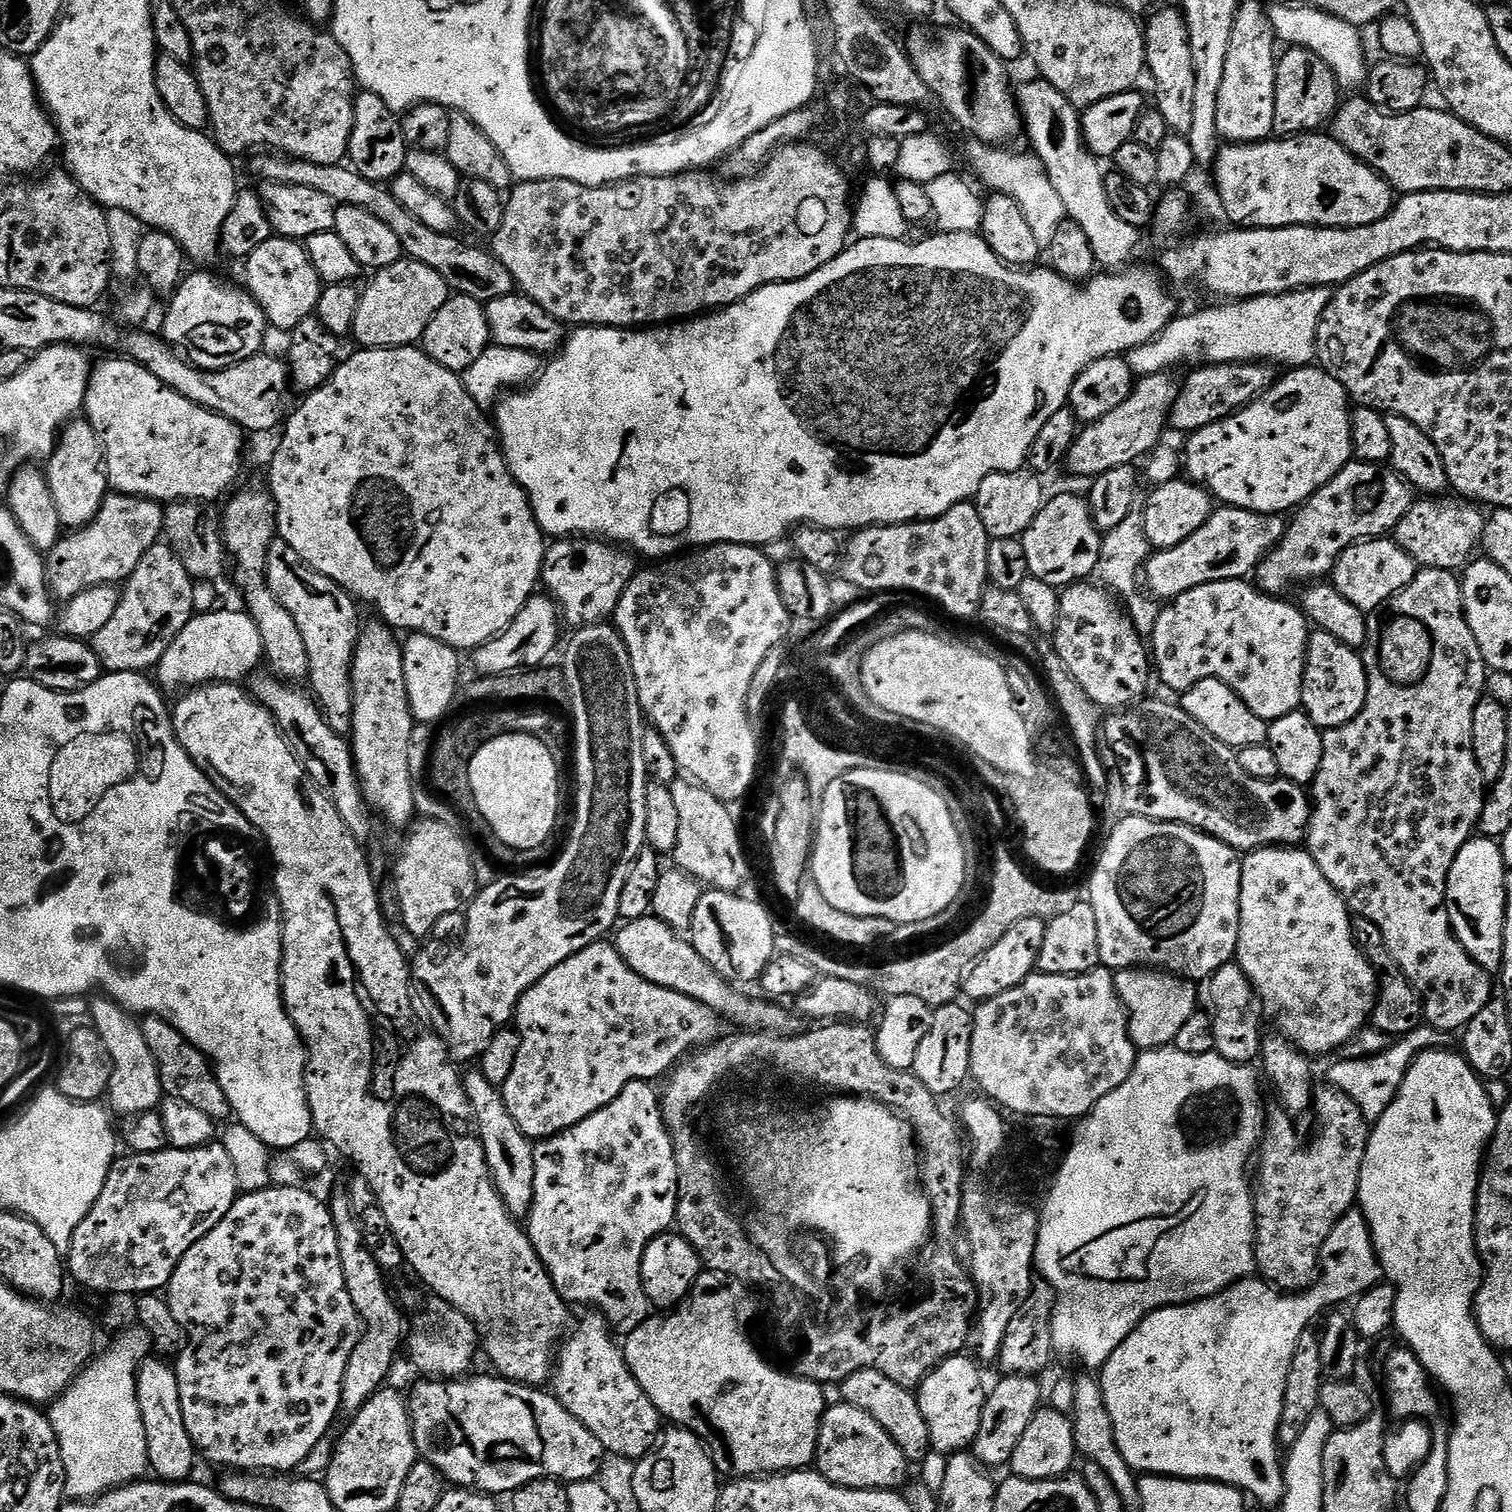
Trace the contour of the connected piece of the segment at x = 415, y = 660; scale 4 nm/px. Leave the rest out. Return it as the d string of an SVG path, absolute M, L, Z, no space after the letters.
M413 632L403 641L404 649L404 673L406 674L406 694L410 700L410 710L412 718L416 724L435 725L435 720L443 721L449 715L448 707L452 704L452 699L458 696L458 689L461 687L460 680L460 656L457 649L452 648L446 642L438 642L438 638L430 638L421 632Z

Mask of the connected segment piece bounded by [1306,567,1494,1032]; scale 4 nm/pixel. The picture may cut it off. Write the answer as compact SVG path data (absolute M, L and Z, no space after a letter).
M1421 567L1417 571L1416 576L1411 582L1408 583L1401 592L1396 592L1388 599L1388 603L1383 608L1379 609L1369 619L1368 622L1368 640L1365 642L1362 649L1362 655L1364 657L1364 669L1368 675L1368 693L1366 694L1366 702L1364 703L1364 709L1354 717L1350 722L1346 722L1340 728L1330 728L1324 732L1324 749L1322 750L1322 766L1318 766L1318 774L1312 780L1310 785L1310 796L1312 806L1312 817L1308 820L1308 835L1306 837L1306 850L1314 858L1314 862L1318 866L1318 870L1322 870L1322 874L1326 874L1326 882L1330 882L1330 886L1334 886L1334 890L1338 890L1338 894L1344 900L1344 903L1348 905L1349 913L1352 916L1361 916L1366 918L1370 922L1374 922L1374 926L1378 926L1380 936L1384 939L1384 945L1388 948L1388 956L1390 957L1391 963L1395 967L1399 968L1403 972L1404 977L1411 982L1412 988L1415 989L1417 995L1420 997L1421 1005L1421 1017L1423 1021L1436 1031L1447 1031L1454 1032L1463 1029L1468 1024L1470 1018L1474 1014L1478 1014L1482 1010L1483 1006L1489 1003L1492 999L1494 992L1492 992L1492 982L1490 974L1482 966L1478 966L1478 962L1474 962L1474 958L1470 958L1470 954L1466 954L1464 947L1458 942L1458 938L1452 935L1452 923L1448 917L1448 907L1444 904L1446 898L1446 882L1448 881L1448 875L1450 874L1450 866L1454 866L1454 858L1458 858L1458 850L1464 845L1467 840L1473 839L1474 833L1477 831L1480 815L1482 814L1482 806L1484 805L1484 797L1486 795L1486 785L1482 778L1480 771L1478 770L1478 762L1474 762L1474 746L1472 745L1472 731L1474 730L1474 706L1478 706L1478 702L1485 695L1486 689L1484 689L1484 683L1487 682L1488 676L1490 677L1490 669L1487 664L1484 663L1482 658L1482 650L1478 650L1478 642L1474 638L1474 630L1470 630L1470 626L1466 622L1466 614L1464 613L1464 595L1460 589L1461 581L1458 579L1456 572L1447 572L1446 570L1438 570L1437 568L1425 568Z

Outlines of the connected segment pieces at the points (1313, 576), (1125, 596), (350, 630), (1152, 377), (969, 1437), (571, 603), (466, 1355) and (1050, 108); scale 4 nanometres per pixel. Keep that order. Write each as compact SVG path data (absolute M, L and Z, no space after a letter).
M1348 463L1329 484L1300 505L1293 520L1287 521L1284 536L1256 567L1255 587L1280 598L1295 584L1307 586L1331 577L1338 558L1350 545L1391 533L1413 503L1413 489L1401 473L1379 464Z
M1137 492L1134 496L1134 503L1131 506L1129 514L1126 514L1126 519L1121 525L1116 526L1114 530L1105 533L1105 536L1101 539L1100 554L1099 554L1099 566L1097 568L1097 577L1109 591L1112 591L1119 599L1122 599L1123 605L1127 610L1128 616L1134 622L1135 629L1138 630L1140 636L1150 638L1154 632L1154 626L1157 625L1157 618L1159 616L1159 603L1150 597L1147 593L1142 592L1138 594L1136 590L1136 580L1138 584L1138 577L1143 571L1144 565L1147 563L1148 557L1151 556L1152 547L1149 539L1146 538L1145 530L1145 506L1147 504L1147 495L1142 492Z
M279 538L273 539L272 545L268 548L264 574L269 590L274 594L274 598L278 598L280 605L290 612L299 633L302 634L302 642L306 642L306 658L310 658L307 683L312 684L310 692L321 716L330 726L330 730L334 730L334 734L347 737L352 730L352 659L362 631L360 616L356 613L357 601L330 578L309 568L307 562L285 540Z
M1166 371L1139 377L1132 385L1130 398L1126 398L1122 406L1110 410L1106 418L1081 427L1068 451L1066 468L1076 476L1095 478L1106 474L1106 470L1143 461L1161 443L1164 428L1166 432L1168 411L1178 395L1178 380L1172 375L1171 371Z
M961 1354L942 1361L922 1381L916 1392L916 1401L922 1410L922 1418L926 1418L926 1427L930 1430L933 1453L962 1452L971 1449L972 1443L976 1440L978 1426L984 1413L986 1384L984 1388L984 1380L980 1377L981 1365L973 1360L968 1354Z
M556 538L545 547L542 584L547 595L555 600L556 607L569 629L584 628L588 624L607 621L615 613L616 603L622 598L626 586L638 571L637 557L620 546L609 546L592 538Z
M428 1298L420 1304L420 1313L411 1317L410 1331L406 1336L406 1352L412 1364L424 1378L455 1380L464 1378L473 1371L472 1359L478 1356L476 1325L453 1304L439 1298Z
M1035 78L1029 84L1015 89L1016 107L1020 110L1023 131L1026 133L1026 140L1032 143L1031 151L1042 162L1054 190L1058 190L1058 198L1062 198L1062 206L1067 219L1073 220L1078 226L1082 226L1083 233L1090 240L1090 246L1096 255L1096 263L1104 270L1120 270L1129 263L1132 251L1136 248L1142 236L1141 229L1130 226L1110 210L1110 202L1106 198L1104 189L1105 169L1100 169L1101 161L1089 152L1084 144L1084 134L1080 127L1081 113L1071 102L1054 86L1050 86L1043 78Z

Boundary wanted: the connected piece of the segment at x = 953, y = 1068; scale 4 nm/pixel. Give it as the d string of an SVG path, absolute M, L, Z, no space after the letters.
M960 1002L943 1004L935 1009L930 1022L930 1030L926 1030L926 1038L918 1045L918 1054L914 1058L911 1071L922 1078L926 1090L930 1090L937 1098L944 1098L970 1076L970 1042L972 1041L973 1013L967 1012Z

